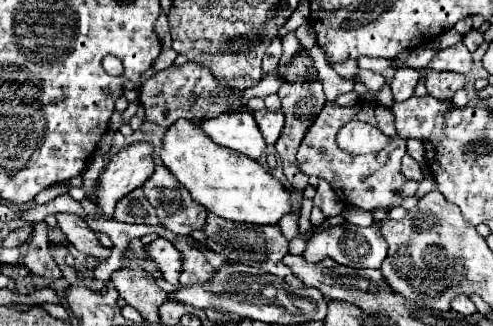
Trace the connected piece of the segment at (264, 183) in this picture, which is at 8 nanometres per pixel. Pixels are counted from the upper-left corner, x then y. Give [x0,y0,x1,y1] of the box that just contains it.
[159,119,291,225]

